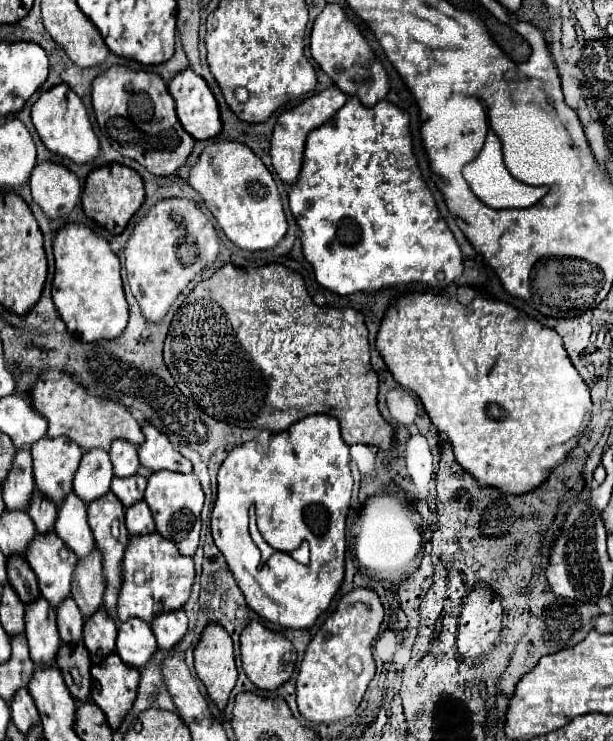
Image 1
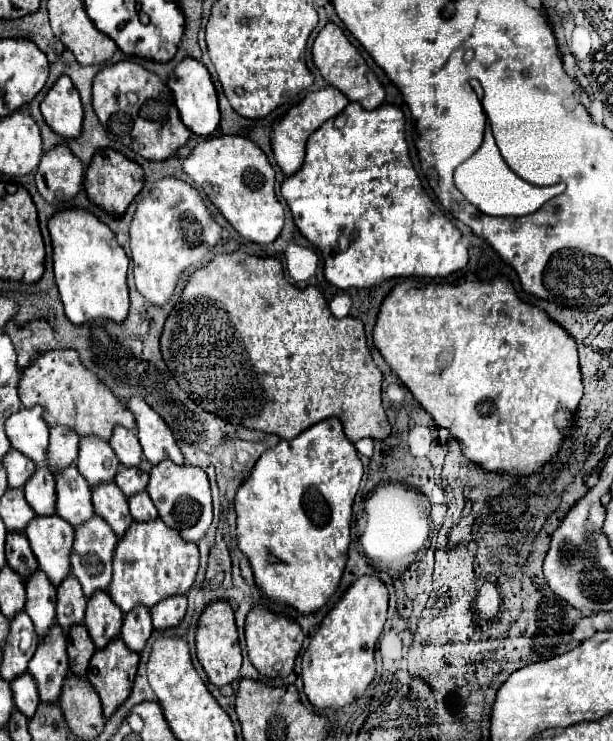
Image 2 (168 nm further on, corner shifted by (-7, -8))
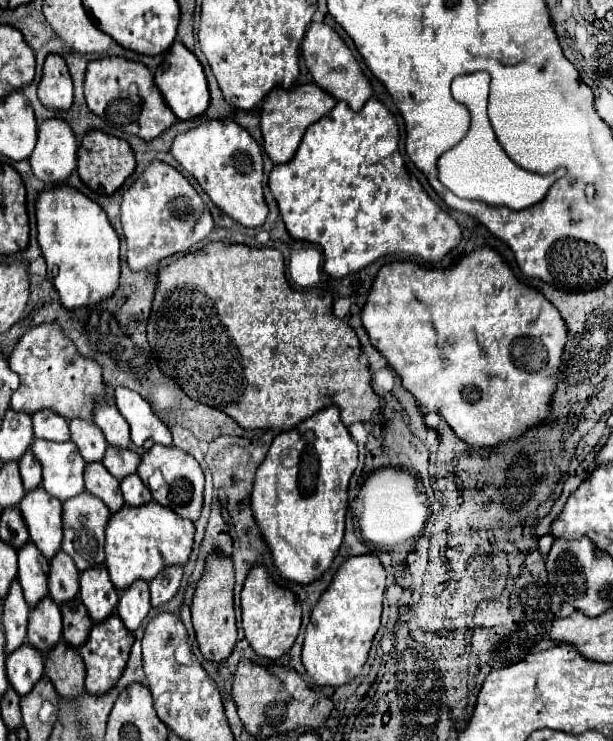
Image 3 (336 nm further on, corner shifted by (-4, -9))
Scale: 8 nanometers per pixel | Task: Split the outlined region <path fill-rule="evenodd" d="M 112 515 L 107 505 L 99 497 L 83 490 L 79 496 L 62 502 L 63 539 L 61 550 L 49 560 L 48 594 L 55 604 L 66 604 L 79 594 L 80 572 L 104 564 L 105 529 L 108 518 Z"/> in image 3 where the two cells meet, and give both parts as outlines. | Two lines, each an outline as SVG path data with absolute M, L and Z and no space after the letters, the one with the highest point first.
M83 490L79 496L71 497L62 502L63 539L61 550L70 556L79 572L96 568L104 564L105 529L108 518L112 515L107 505L99 497Z
M63 550L49 560L48 594L55 604L66 604L79 594L80 572L75 563Z

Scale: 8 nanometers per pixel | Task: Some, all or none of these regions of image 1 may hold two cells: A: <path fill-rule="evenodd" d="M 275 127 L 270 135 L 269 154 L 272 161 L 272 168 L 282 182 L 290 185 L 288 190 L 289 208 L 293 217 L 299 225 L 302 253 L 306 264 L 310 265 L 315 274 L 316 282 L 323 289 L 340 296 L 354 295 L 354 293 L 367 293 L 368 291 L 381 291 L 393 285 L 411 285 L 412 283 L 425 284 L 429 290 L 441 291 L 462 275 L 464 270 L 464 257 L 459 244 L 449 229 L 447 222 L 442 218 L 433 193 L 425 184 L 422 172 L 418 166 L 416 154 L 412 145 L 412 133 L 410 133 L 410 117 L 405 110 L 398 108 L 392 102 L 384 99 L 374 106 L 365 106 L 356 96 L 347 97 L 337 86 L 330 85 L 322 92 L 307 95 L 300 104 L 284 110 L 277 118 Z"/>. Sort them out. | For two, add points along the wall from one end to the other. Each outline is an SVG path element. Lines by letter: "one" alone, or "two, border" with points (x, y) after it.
A: two, border (348, 97), (330, 118), (315, 127), (306, 136), (300, 170), (296, 180), (290, 185)

